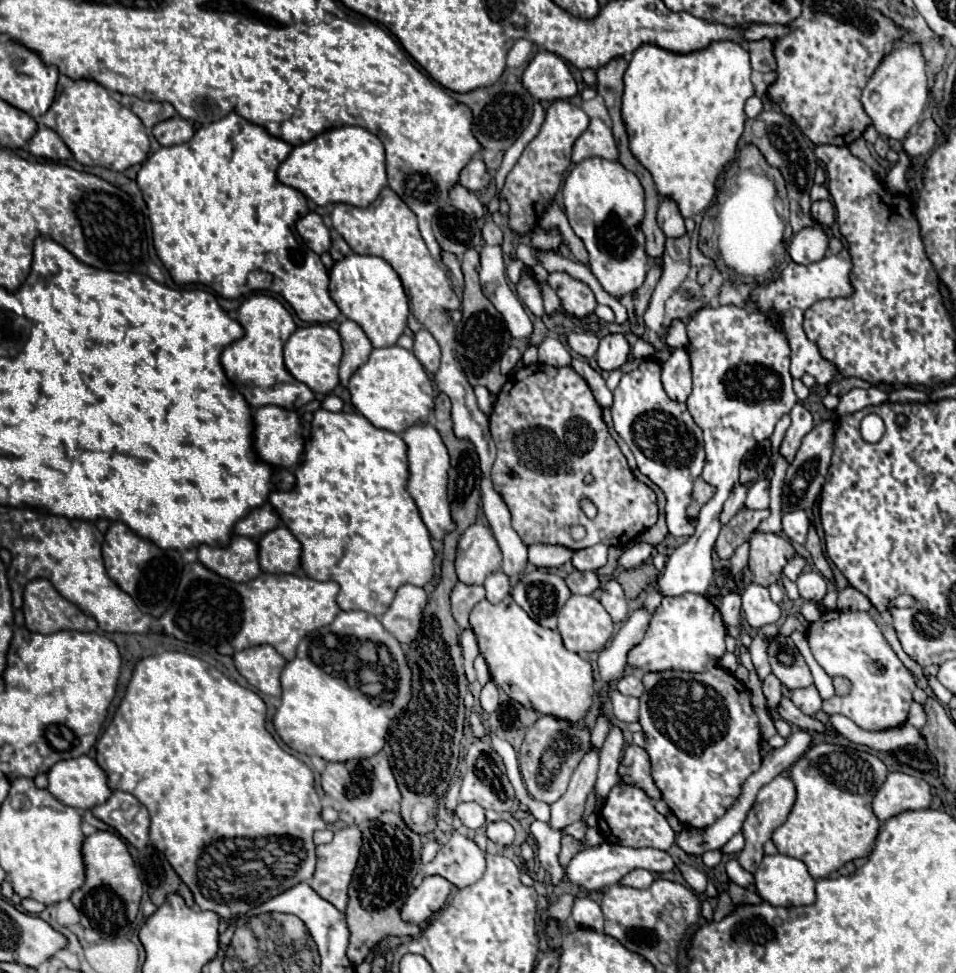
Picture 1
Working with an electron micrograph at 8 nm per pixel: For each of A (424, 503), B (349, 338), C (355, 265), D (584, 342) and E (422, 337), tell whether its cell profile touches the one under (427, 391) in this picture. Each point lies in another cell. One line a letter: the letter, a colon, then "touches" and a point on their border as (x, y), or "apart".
A: touches (413, 424)
B: touches (359, 367)
C: touches (384, 346)
D: apart
E: touches (421, 363)

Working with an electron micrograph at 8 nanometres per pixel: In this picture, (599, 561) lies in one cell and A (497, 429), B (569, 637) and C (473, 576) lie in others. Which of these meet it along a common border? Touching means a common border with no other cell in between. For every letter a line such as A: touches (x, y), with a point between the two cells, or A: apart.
A: touches (591, 545)
B: apart
C: apart

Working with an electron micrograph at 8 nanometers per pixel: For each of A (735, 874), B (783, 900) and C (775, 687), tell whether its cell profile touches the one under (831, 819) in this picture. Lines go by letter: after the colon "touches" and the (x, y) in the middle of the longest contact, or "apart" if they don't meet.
A: apart
B: touches (799, 860)
C: apart

